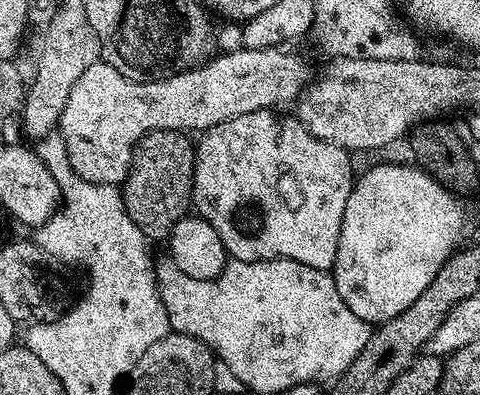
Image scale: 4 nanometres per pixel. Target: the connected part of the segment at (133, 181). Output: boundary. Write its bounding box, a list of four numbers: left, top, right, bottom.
[123,129,195,242]

